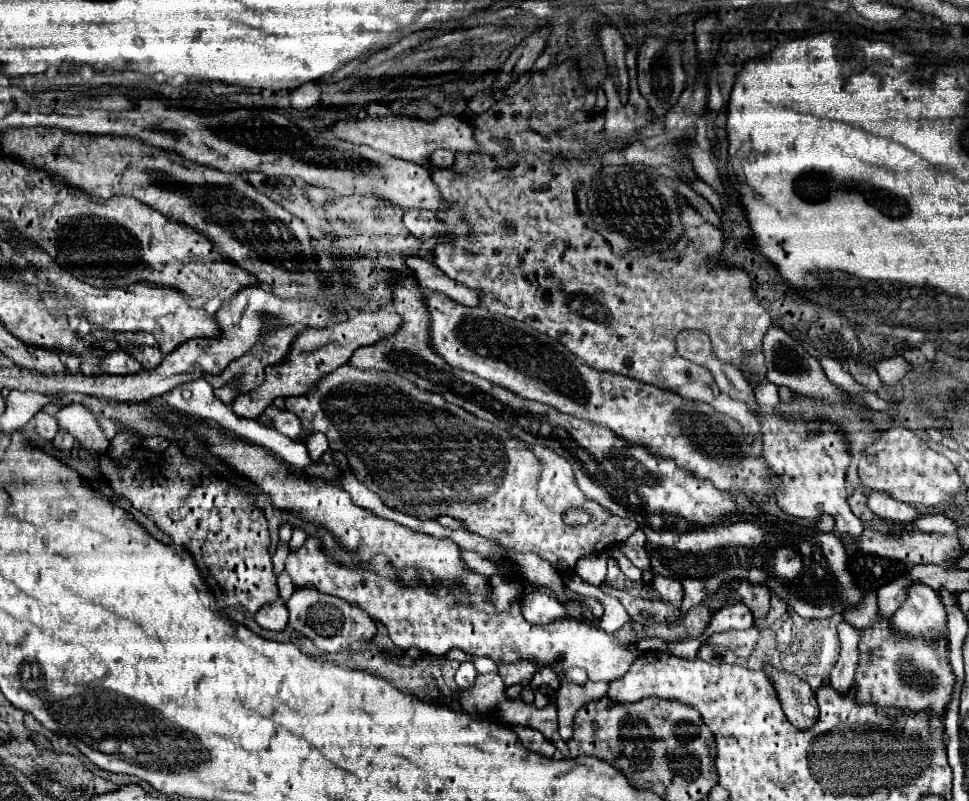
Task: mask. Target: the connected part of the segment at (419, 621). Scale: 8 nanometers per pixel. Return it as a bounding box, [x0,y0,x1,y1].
[287,539,637,681]

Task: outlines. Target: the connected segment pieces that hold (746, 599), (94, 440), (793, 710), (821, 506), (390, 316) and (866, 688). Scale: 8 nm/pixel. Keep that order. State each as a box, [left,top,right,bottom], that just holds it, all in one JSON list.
[[733,583,769,621],[55,403,109,455],[763,661,819,729],[757,415,863,539],[231,307,401,419],[845,591,953,713]]

